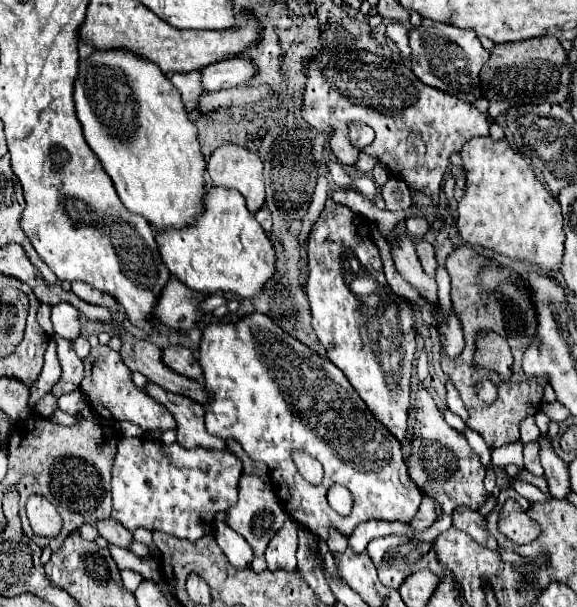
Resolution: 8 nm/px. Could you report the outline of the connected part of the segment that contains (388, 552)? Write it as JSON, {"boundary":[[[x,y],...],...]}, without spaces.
{"boundary":[[[386,535],[372,539],[366,551],[378,569],[380,583],[386,587],[400,587],[402,581],[418,569],[428,569],[442,575],[432,543],[406,535]]]}

